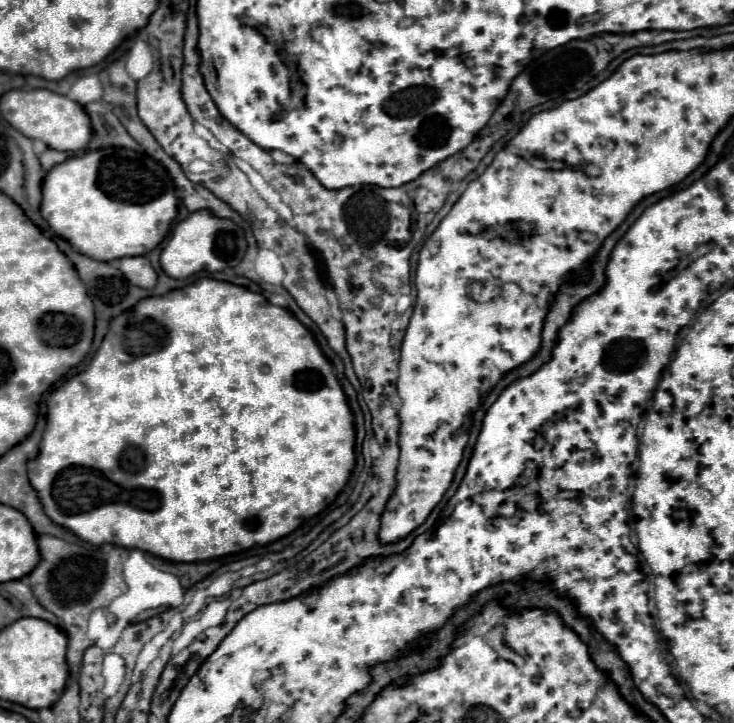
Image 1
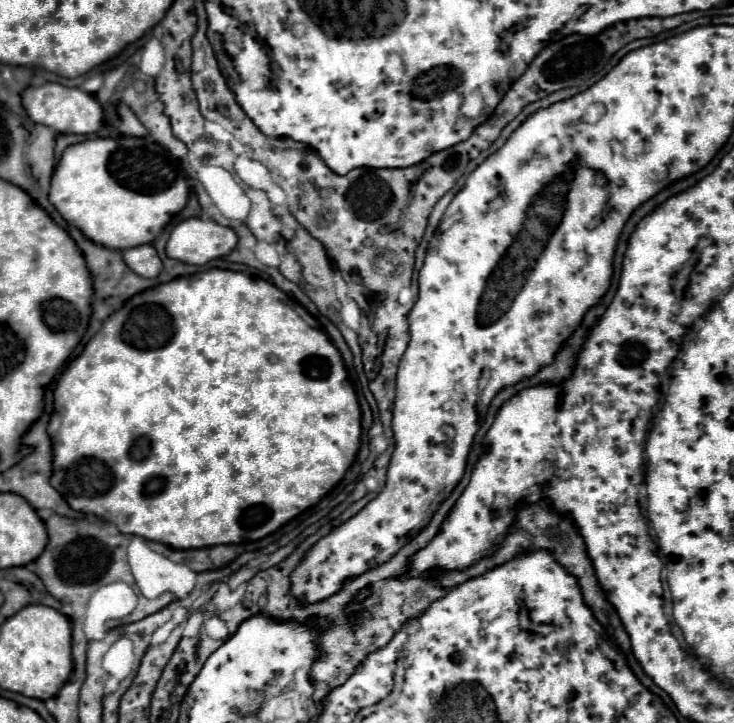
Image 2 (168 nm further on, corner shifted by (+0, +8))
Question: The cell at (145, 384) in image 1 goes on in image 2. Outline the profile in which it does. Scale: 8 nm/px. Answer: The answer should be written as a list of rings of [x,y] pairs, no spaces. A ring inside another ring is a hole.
[[[208,269],[156,285],[128,299],[122,309],[104,321],[82,355],[62,373],[62,381],[58,379],[58,387],[54,389],[54,413],[48,425],[54,447],[54,475],[50,483],[62,493],[72,509],[102,517],[104,521],[114,523],[120,533],[138,535],[174,549],[258,541],[316,505],[336,485],[334,475],[346,471],[358,453],[362,431],[360,419],[360,405],[348,381],[340,351],[300,303],[266,279],[228,269]]]

